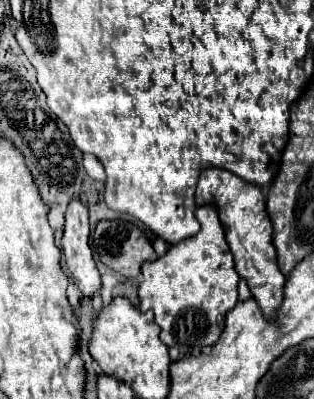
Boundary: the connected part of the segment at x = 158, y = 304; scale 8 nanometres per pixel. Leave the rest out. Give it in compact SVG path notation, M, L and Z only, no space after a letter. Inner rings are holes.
M199 207L195 211L201 231L189 239L179 241L177 245L169 247L167 253L151 263L143 263L141 267L141 285L139 285L139 299L141 311L155 311L155 323L161 327L161 341L171 349L179 349L181 355L191 355L195 349L201 351L203 347L213 345L223 329L225 329L225 313L235 307L237 303L237 283L239 275L235 271L233 255L225 241L225 231L215 215L215 207Z

